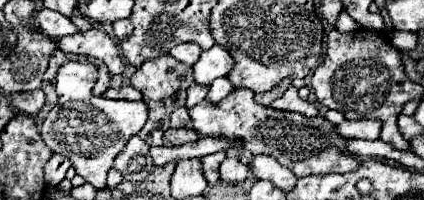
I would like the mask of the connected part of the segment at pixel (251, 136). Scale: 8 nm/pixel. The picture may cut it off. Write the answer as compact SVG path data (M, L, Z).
M234 89L226 97L226 107L218 107L208 99L190 107L188 113L192 117L194 129L206 137L226 137L226 139L242 139L248 151L254 155L270 155L280 165L288 167L296 177L306 177L314 173L348 173L358 169L358 159L352 155L344 155L346 139L336 133L336 127L328 123L324 117L308 119L298 113L276 111L272 107L262 107L254 99L250 89Z

